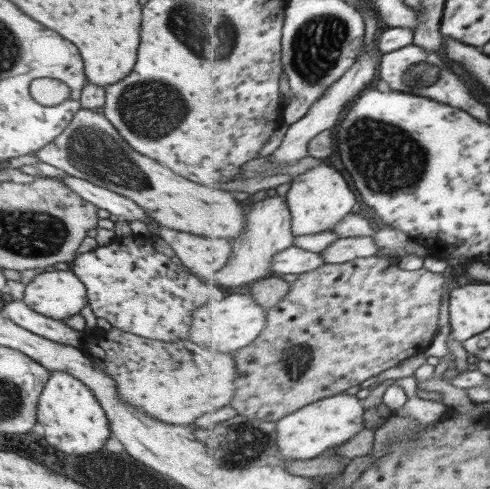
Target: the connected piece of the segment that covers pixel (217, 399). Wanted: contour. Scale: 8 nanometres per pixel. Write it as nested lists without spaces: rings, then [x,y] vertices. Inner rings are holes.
[[[115,327],[107,331],[98,328],[94,331],[81,331],[83,346],[78,349],[86,356],[86,359],[111,377],[112,382],[115,383],[116,394],[122,402],[135,406],[141,412],[147,412],[151,418],[157,418],[165,424],[189,424],[189,422],[197,422],[195,418],[199,418],[201,414],[209,410],[215,410],[217,414],[219,408],[233,402],[233,396],[237,390],[235,378],[239,376],[233,356],[231,356],[232,353],[223,354],[221,351],[217,352],[217,349],[215,352],[209,352],[209,350],[195,346],[189,338],[164,343],[132,335]]]

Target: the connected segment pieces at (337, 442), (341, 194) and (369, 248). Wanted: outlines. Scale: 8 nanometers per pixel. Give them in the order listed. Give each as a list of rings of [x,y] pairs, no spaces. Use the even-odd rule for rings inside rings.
[[[346,393],[308,404],[297,412],[276,418],[278,449],[291,460],[317,459],[325,450],[340,446],[361,432],[365,427],[365,413],[362,400]]]
[[[321,164],[297,175],[292,181],[285,197],[292,212],[292,228],[295,236],[319,234],[338,226],[357,204],[357,194],[349,188],[349,182],[335,168]]]
[[[372,236],[338,238],[320,252],[323,260],[329,264],[343,264],[355,259],[370,257],[379,249]]]

